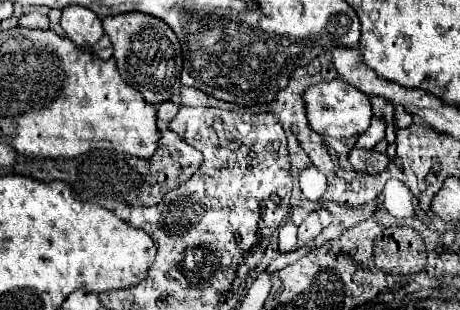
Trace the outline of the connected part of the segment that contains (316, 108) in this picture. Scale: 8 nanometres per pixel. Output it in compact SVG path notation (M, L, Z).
M323 80L319 84L311 84L303 90L305 100L305 112L309 120L309 128L317 134L331 136L331 138L351 138L359 136L369 128L371 122L371 102L367 94L353 88L351 84L345 84L345 80Z

